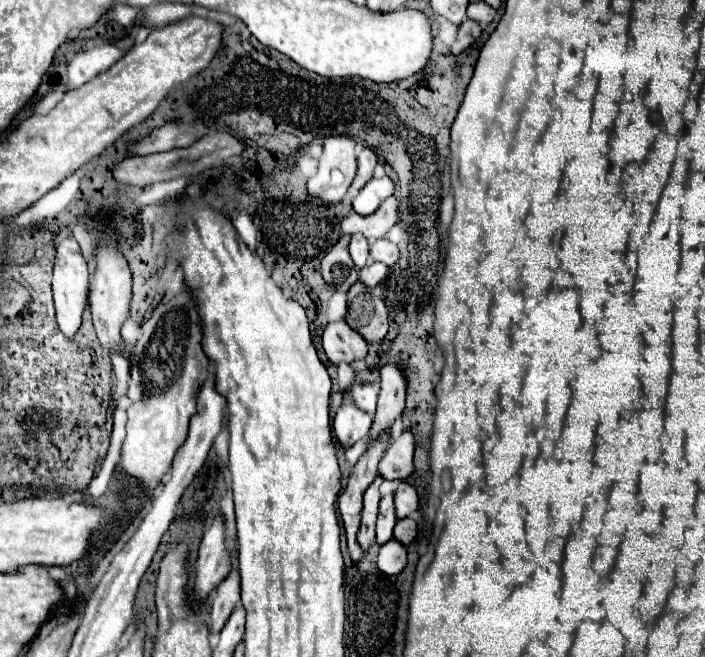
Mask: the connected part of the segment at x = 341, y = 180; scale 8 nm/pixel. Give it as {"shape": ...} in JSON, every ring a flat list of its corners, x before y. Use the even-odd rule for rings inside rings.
{"shape":[[326,137,318,173,308,179,308,193,324,203,340,203,356,175,356,141]]}

